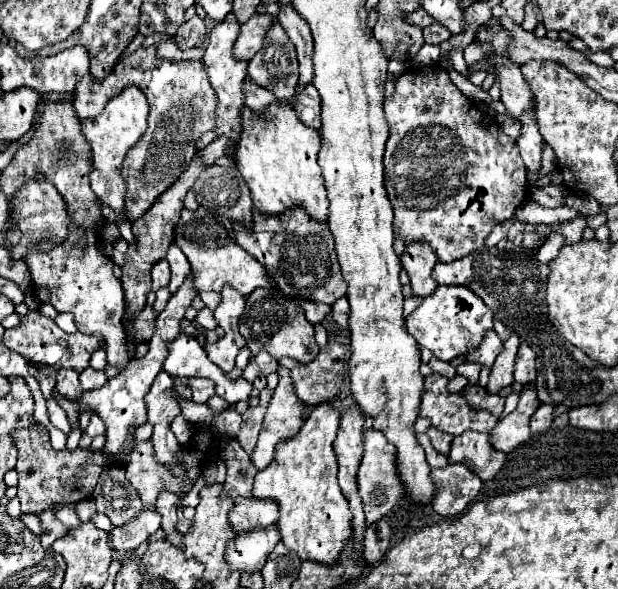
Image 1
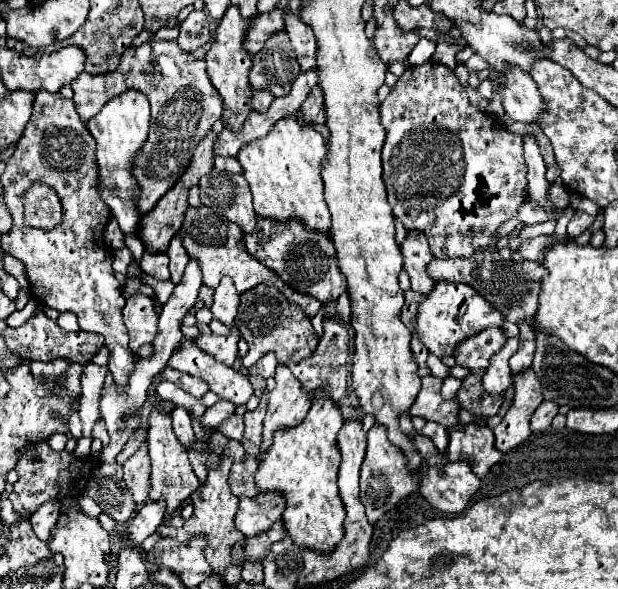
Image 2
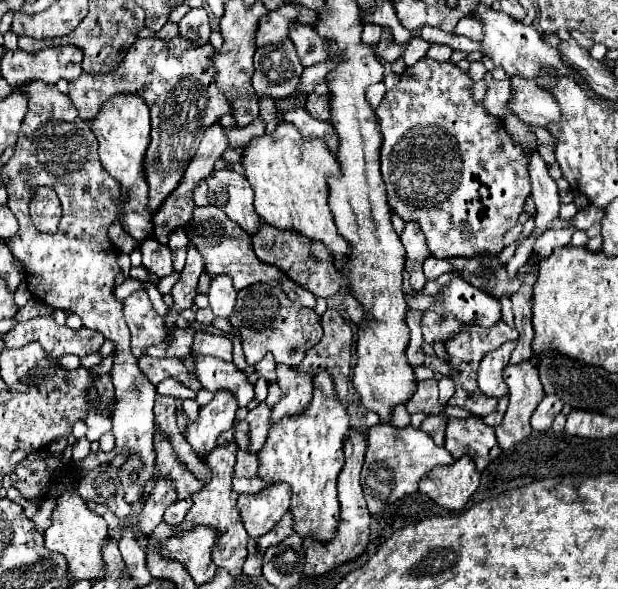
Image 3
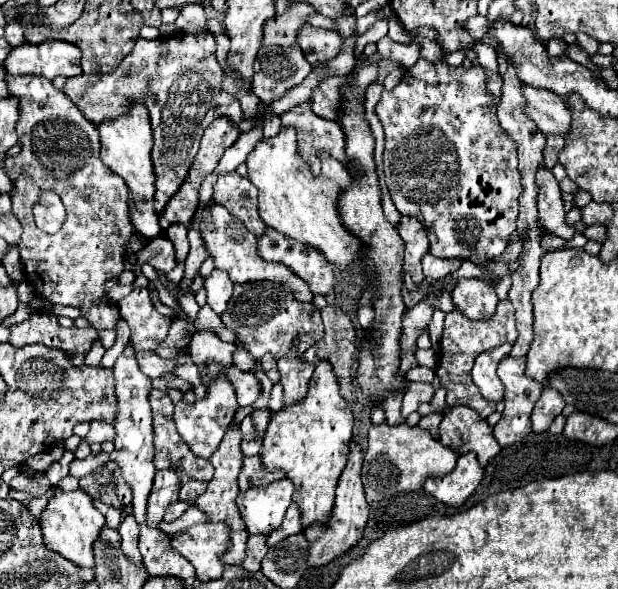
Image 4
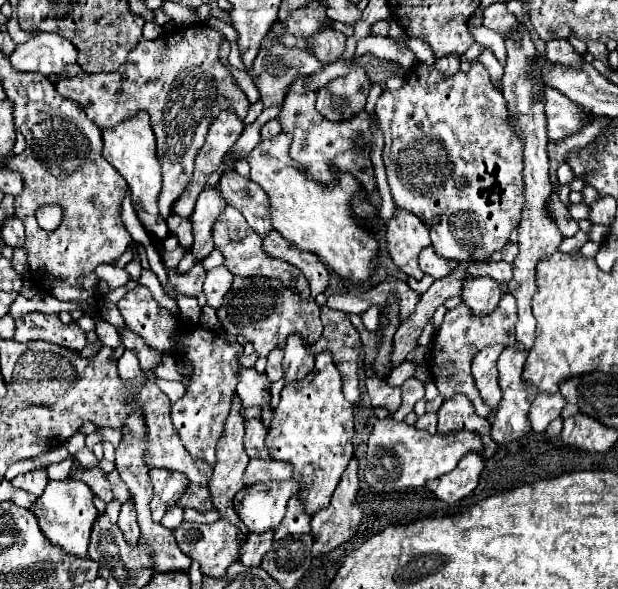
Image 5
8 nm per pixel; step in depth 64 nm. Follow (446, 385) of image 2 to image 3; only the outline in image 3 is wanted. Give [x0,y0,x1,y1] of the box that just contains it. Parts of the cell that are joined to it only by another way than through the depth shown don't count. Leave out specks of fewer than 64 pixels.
[438,378,454,406]

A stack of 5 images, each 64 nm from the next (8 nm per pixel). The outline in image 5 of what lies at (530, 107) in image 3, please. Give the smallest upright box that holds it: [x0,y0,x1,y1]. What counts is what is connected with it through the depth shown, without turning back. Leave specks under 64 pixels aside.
[544,88,590,142]

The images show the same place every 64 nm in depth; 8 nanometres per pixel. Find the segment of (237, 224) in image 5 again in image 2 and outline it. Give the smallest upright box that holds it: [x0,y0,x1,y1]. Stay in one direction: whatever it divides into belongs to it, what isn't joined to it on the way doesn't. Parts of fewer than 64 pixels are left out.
[180,206,320,318]

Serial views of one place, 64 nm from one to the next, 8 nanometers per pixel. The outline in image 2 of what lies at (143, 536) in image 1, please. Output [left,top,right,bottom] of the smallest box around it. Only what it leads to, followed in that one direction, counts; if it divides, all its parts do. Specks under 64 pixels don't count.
[128,500,164,546]

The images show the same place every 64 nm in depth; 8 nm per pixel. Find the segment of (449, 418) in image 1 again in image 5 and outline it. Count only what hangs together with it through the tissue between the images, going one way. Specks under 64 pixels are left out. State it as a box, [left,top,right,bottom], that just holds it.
[392,378,424,422]

